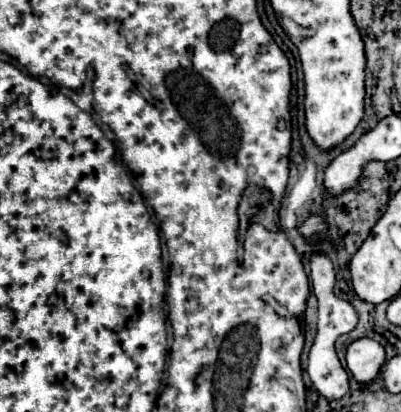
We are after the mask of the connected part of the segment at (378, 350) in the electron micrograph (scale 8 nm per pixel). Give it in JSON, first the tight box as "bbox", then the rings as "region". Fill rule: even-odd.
{"bbox":[346,337,384,387],"region":[[[368,337],[354,341],[346,351],[346,369],[360,387],[374,383],[384,361],[384,347]]]}

